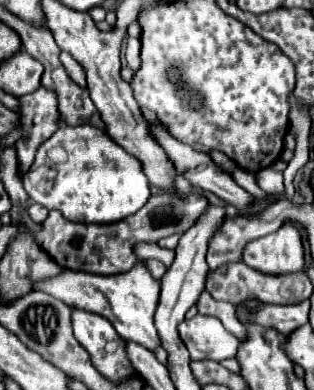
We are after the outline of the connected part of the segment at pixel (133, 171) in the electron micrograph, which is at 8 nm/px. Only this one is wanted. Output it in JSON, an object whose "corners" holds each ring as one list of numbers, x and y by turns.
{"corners":[[60,126,36,152,36,160,22,176,30,200,58,210,66,220,84,224,112,224,136,214,150,198,148,178,138,158,118,146,104,130,82,126]]}

